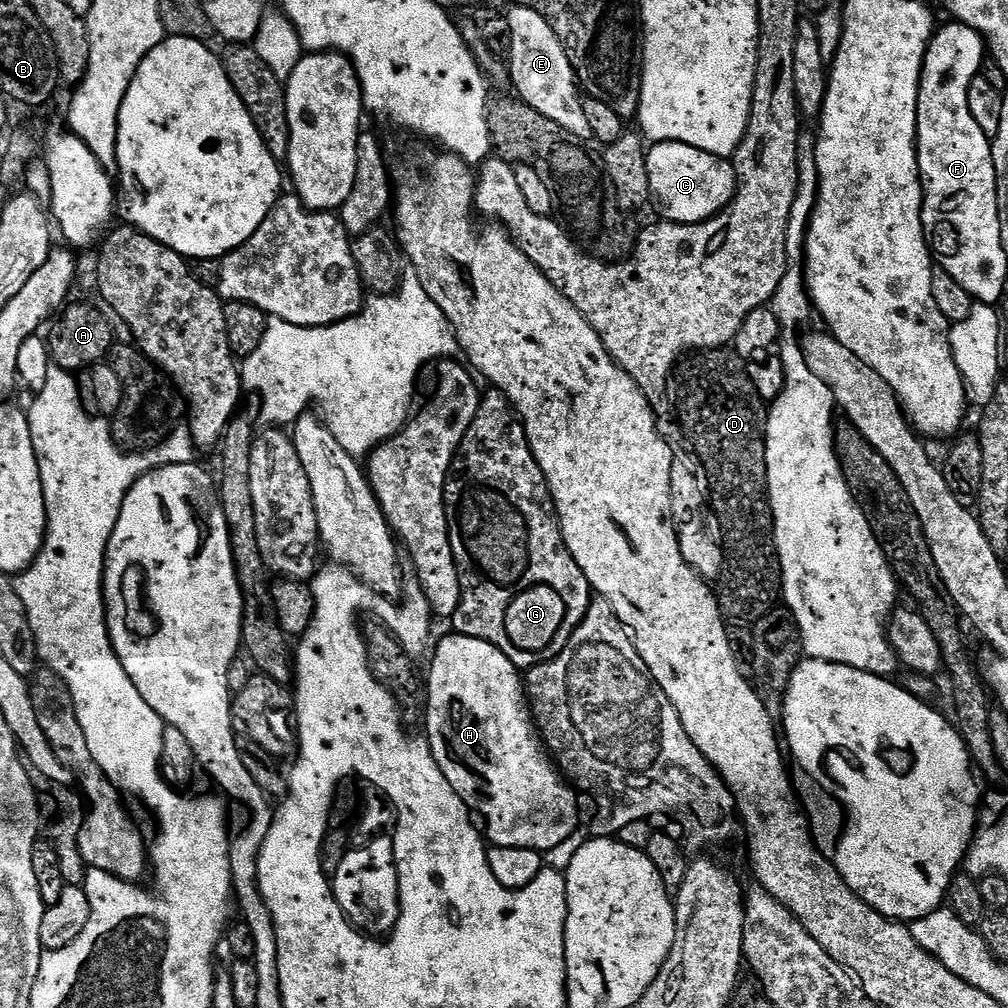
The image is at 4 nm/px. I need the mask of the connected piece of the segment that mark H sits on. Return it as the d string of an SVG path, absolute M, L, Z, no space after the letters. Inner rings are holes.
M447 635L441 638L428 668L426 739L432 747L434 762L438 762L442 774L446 774L446 782L454 786L471 811L484 819L482 824L487 839L492 839L495 847L533 848L535 852L545 854L560 842L565 842L582 824L581 801L573 785L561 775L538 739L526 684L511 655L505 649L473 636Z

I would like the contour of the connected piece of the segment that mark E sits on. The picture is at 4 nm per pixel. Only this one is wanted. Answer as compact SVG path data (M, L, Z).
M509 7L506 15L512 31L512 45L506 54L506 60L512 67L512 84L515 95L525 100L538 114L558 122L570 134L579 140L588 142L593 139L590 125L586 122L586 113L583 109L581 89L578 87L576 71L572 69L570 58L566 58L566 50L554 34L550 22L542 18L533 8Z

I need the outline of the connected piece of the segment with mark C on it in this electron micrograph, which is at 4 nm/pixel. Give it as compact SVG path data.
M682 142L653 143L647 149L646 169L651 199L669 224L701 224L721 212L736 193L731 159L706 154L706 150Z

